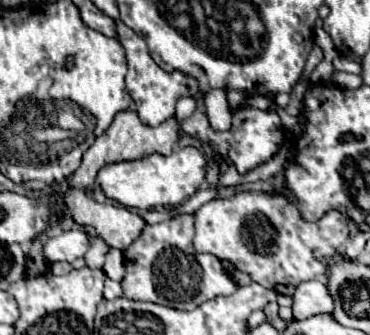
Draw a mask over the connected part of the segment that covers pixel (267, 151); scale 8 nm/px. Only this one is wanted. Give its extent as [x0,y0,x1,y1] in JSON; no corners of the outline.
[178,99,284,173]

